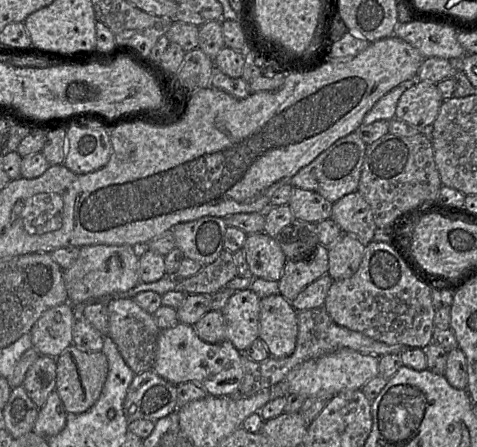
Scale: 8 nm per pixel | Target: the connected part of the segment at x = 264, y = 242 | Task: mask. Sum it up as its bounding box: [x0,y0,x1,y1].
[242,232,288,280]

